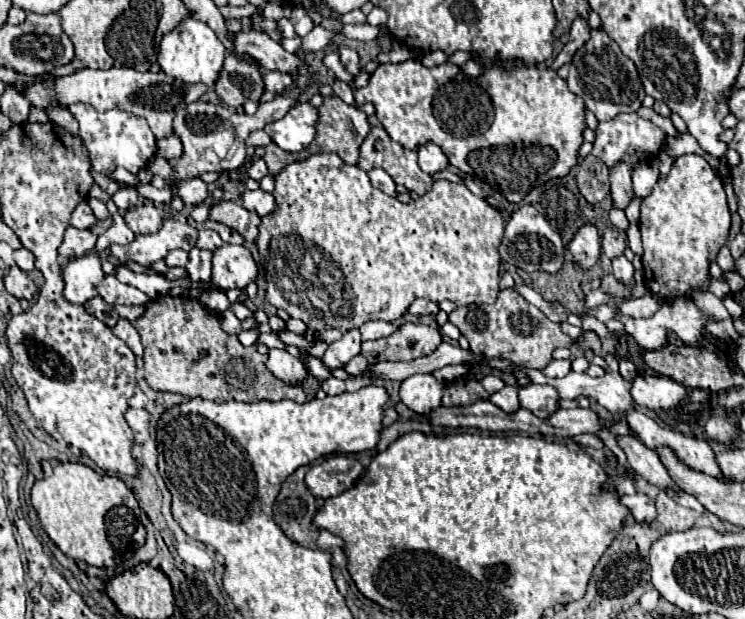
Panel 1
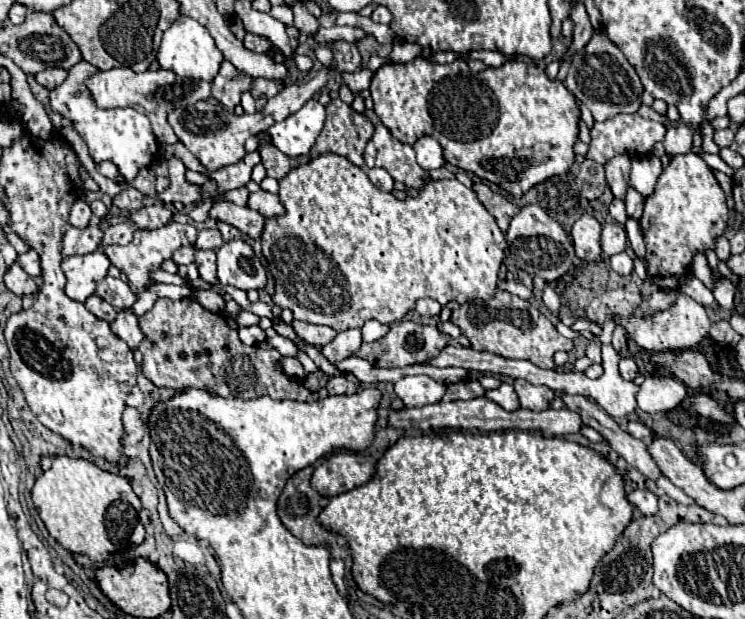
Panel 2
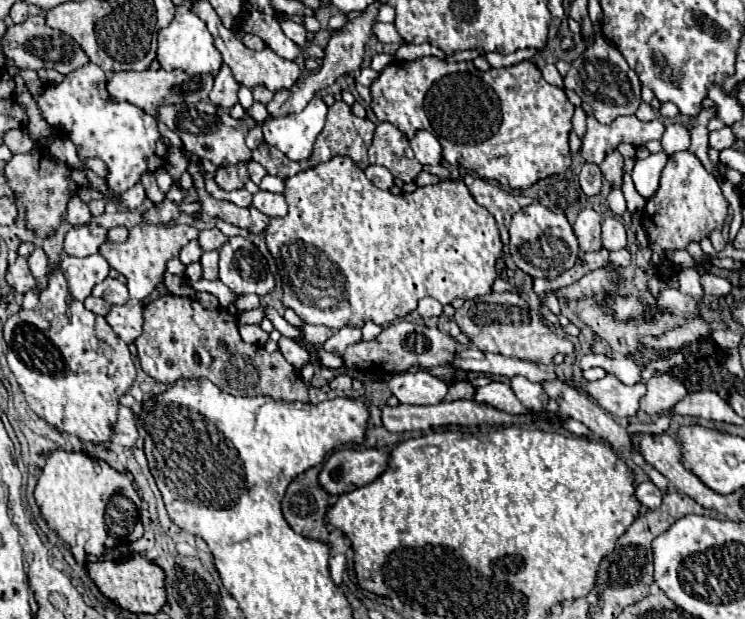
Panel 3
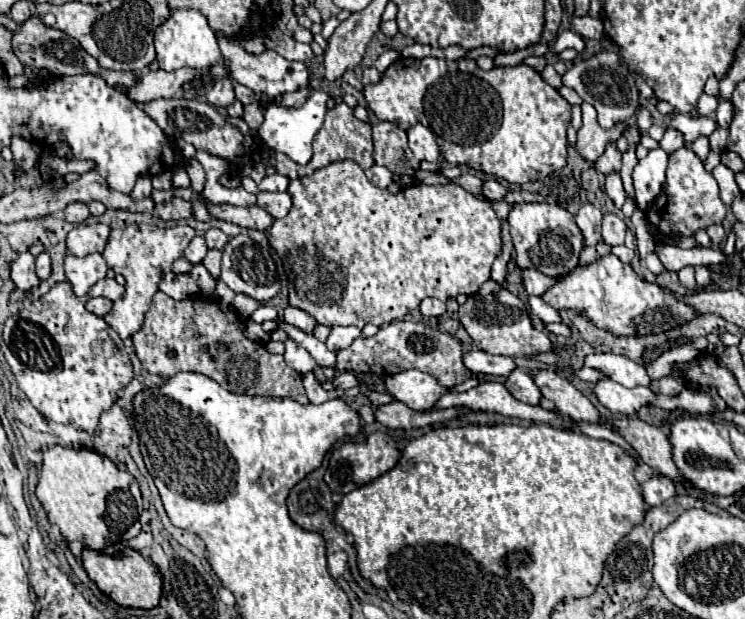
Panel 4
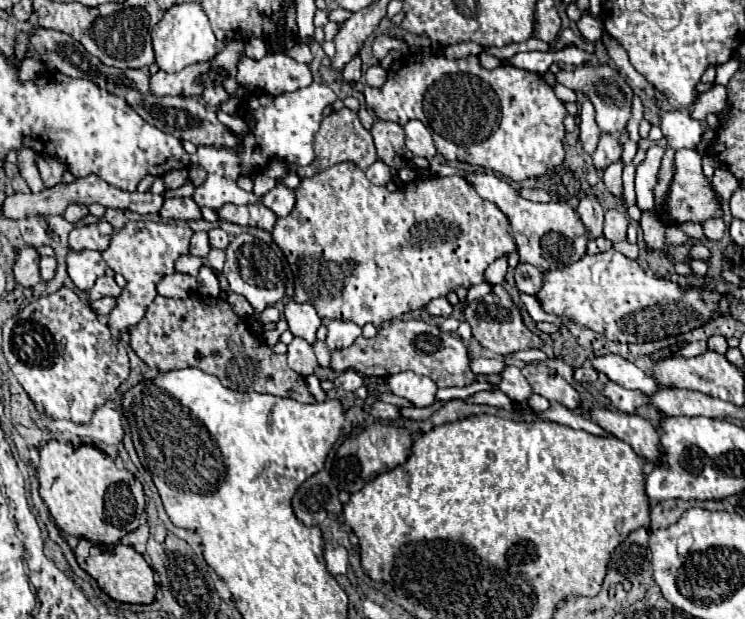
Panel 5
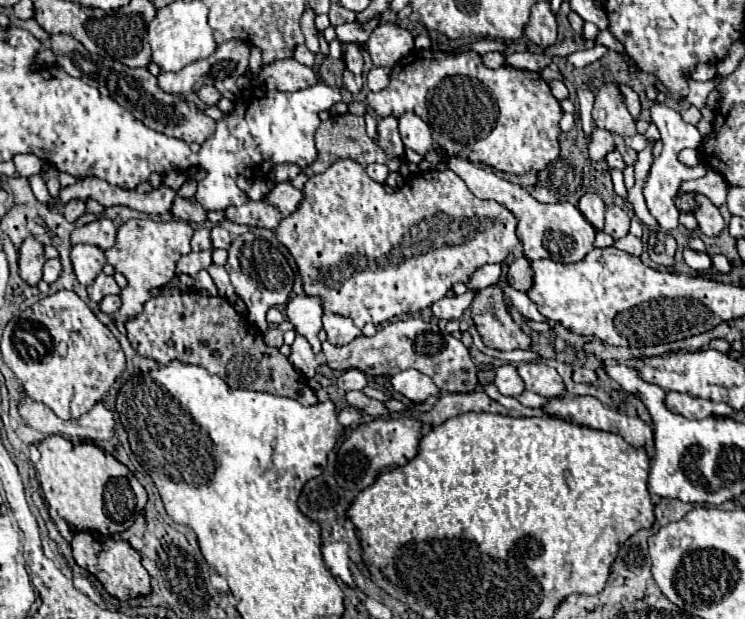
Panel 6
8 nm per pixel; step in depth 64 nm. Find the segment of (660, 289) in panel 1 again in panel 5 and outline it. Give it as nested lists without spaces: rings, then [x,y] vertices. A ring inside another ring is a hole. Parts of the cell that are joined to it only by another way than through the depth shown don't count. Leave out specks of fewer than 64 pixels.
[[[696,150],[676,152],[676,176],[672,180],[666,210],[668,210],[668,214],[664,216],[664,220],[670,220],[672,224],[680,224],[684,220],[702,222],[702,220],[712,218],[712,216],[722,216],[720,204],[716,202],[714,192],[708,186],[708,178],[702,174],[702,156]]]

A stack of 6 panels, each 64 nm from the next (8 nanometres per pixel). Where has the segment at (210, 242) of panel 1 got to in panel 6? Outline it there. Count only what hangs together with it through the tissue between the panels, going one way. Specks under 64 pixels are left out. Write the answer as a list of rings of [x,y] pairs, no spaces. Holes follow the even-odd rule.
[[[214,226],[212,228],[212,246],[214,248],[230,248],[230,244],[232,244],[230,232],[220,228],[220,226]]]

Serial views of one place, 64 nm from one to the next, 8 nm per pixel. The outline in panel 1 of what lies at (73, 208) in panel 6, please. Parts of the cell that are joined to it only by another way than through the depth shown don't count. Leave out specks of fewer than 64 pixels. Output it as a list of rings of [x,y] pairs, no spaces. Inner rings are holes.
[[[86,200],[80,202],[80,204],[74,208],[74,212],[72,212],[70,224],[72,224],[74,228],[92,228],[94,222],[96,222],[96,216],[92,214],[88,202],[86,202]]]

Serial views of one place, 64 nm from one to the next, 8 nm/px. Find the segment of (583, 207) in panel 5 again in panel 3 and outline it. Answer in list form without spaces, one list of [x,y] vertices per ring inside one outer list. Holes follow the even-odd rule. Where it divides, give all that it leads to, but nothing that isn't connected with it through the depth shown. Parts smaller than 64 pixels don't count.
[[[584,208],[576,222],[574,222],[574,232],[578,236],[578,242],[580,242],[580,248],[582,252],[590,252],[590,250],[598,250],[602,246],[602,240],[600,240],[600,224],[602,224],[602,216],[592,210],[592,208]]]

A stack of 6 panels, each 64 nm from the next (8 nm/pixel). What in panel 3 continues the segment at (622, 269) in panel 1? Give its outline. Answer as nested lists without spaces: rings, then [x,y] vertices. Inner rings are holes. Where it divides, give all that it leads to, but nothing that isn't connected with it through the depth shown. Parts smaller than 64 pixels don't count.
[[[626,248],[614,250],[614,252],[610,252],[610,260],[612,260],[612,264],[616,264],[620,268],[626,268],[632,262],[632,252],[626,250]]]

